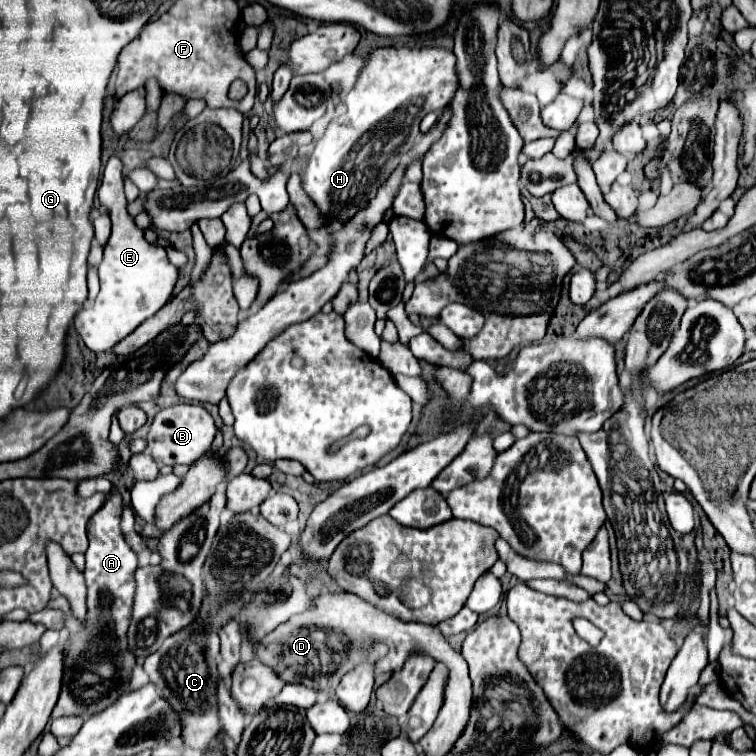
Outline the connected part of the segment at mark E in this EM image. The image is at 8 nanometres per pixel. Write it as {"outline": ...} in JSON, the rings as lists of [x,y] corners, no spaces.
{"outline":[[[112,156],[104,168],[98,188],[98,200],[108,206],[112,218],[112,234],[104,248],[104,260],[98,266],[100,292],[92,306],[80,310],[74,318],[74,328],[92,352],[106,352],[130,332],[134,332],[144,320],[154,316],[172,296],[178,280],[178,268],[170,264],[166,248],[146,242],[144,230],[136,228],[132,216],[126,212],[122,162]]]}

